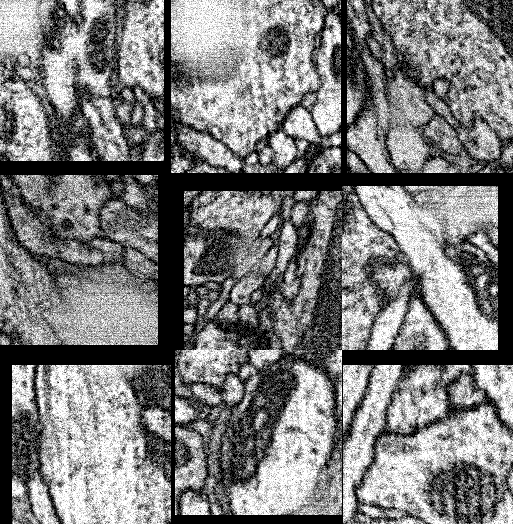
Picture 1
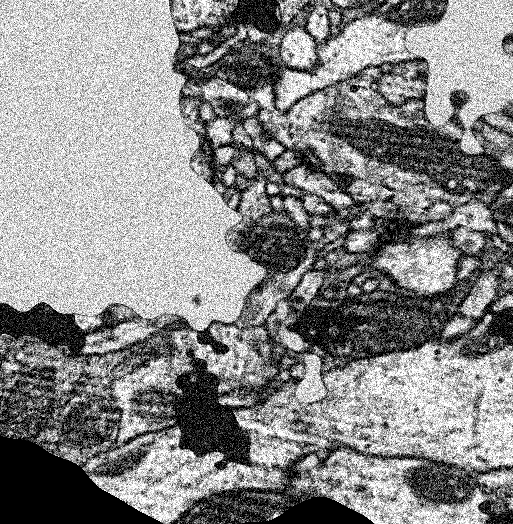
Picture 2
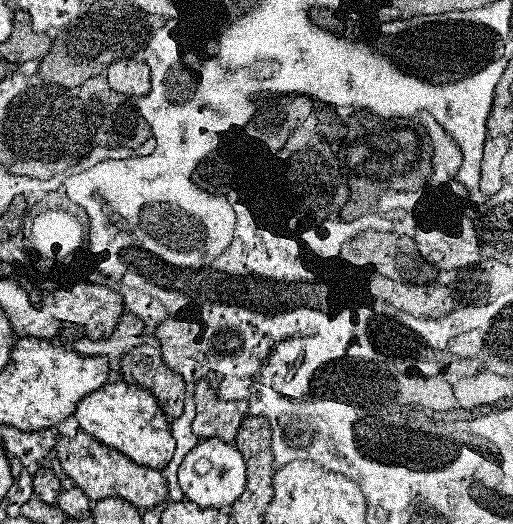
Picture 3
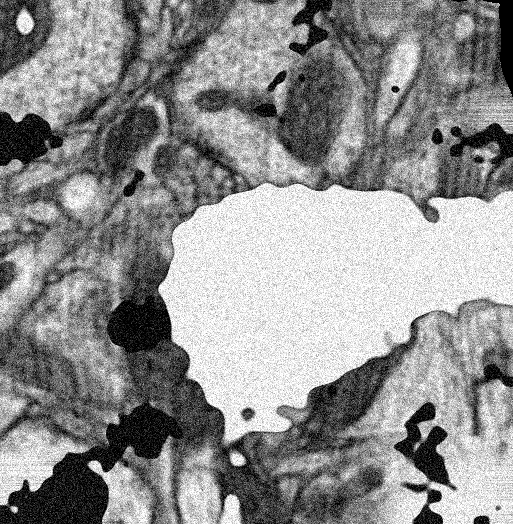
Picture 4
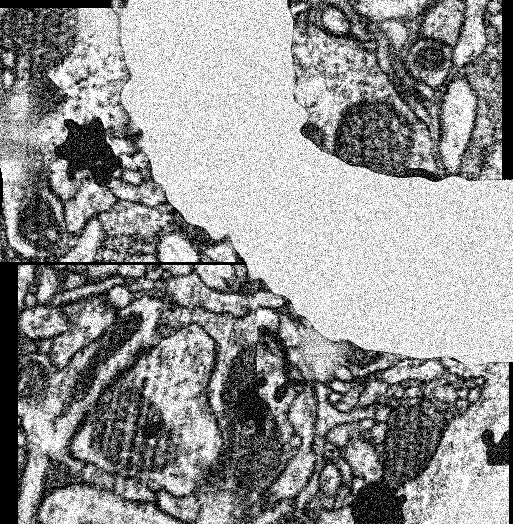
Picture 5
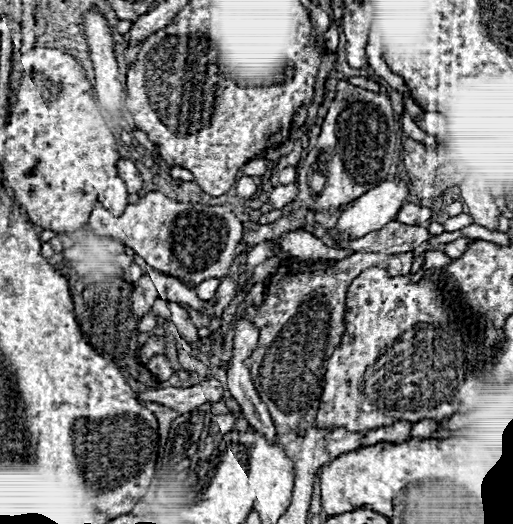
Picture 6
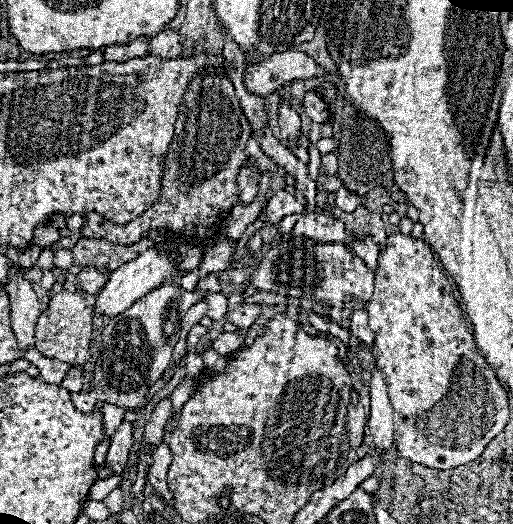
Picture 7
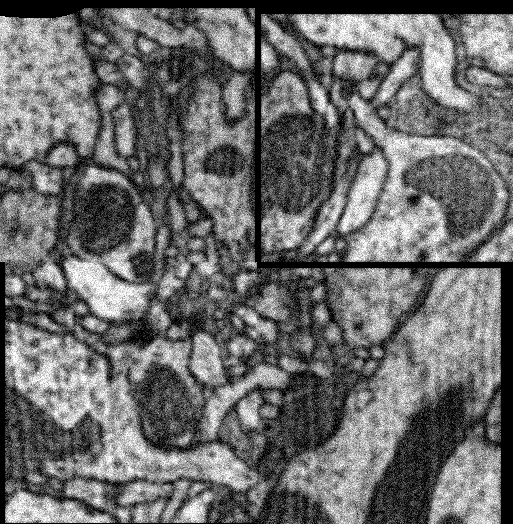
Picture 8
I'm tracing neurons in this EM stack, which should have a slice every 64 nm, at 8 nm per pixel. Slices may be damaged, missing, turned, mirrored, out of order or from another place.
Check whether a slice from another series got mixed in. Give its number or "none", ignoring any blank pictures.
3

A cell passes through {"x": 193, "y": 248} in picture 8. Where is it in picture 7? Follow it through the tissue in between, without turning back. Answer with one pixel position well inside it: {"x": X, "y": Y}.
{"x": 227, "y": 342}

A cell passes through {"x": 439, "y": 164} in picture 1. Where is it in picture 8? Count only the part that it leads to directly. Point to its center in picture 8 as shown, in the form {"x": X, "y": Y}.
{"x": 49, "y": 274}

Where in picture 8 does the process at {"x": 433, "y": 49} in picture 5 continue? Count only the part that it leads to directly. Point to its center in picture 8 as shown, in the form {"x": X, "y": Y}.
{"x": 345, "y": 93}

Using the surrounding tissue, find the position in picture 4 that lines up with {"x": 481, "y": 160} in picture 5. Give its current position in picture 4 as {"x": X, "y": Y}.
{"x": 406, "y": 127}

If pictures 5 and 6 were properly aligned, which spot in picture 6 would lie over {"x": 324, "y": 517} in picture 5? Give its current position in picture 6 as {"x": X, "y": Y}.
{"x": 195, "y": 399}

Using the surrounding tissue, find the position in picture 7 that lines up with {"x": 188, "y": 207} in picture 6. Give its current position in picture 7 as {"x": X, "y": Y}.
{"x": 310, "y": 298}

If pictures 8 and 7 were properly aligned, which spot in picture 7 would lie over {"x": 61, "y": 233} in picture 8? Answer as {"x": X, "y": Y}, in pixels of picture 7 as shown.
{"x": 101, "y": 332}

